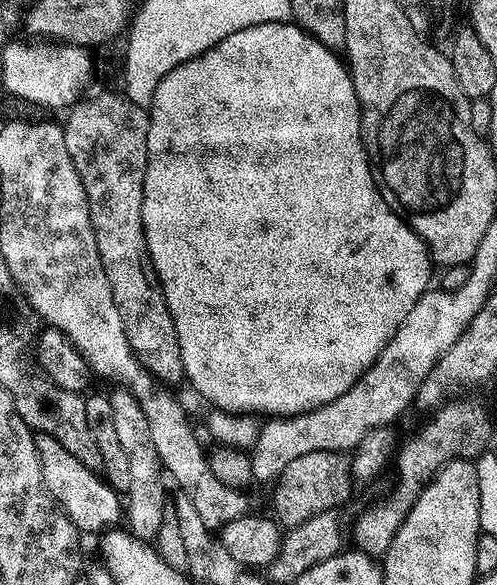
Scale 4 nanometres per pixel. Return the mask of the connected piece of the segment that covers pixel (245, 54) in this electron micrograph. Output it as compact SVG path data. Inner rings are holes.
M292 22L258 24L223 38L223 42L219 42L211 50L175 66L175 70L171 70L171 74L167 74L167 78L163 78L159 82L159 86L155 86L155 92L185 92L185 108L181 108L181 104L173 104L173 108L169 108L169 112L165 112L165 116L161 116L161 120L157 120L157 116L149 116L147 174L143 178L143 192L153 192L153 176L161 176L161 180L165 180L165 184L161 184L161 192L165 192L165 196L161 196L161 200L157 200L157 204L153 204L153 196L149 196L149 208L169 208L169 224L143 224L149 262L157 271L161 289L167 298L167 310L171 310L171 318L175 322L175 334L179 338L179 354L183 362L185 380L203 399L210 400L213 408L221 408L224 412L244 412L246 414L266 412L264 414L266 417L280 418L297 416L300 412L310 412L319 406L327 406L327 402L335 402L335 398L339 398L339 394L351 390L351 386L355 386L359 377L377 361L381 349L388 346L391 338L395 338L395 330L399 330L399 326L403 326L403 318L407 318L407 314L411 314L415 302L419 302L421 295L430 291L431 288L429 279L433 276L435 265L429 259L429 247L418 238L415 230L409 227L408 219L396 212L377 189L377 183L373 177L373 166L369 163L369 154L365 150L365 138L361 134L361 103L357 100L353 77L350 76L348 67L343 63L342 57L340 60L337 56L340 55L334 49L323 46L304 28L299 28ZM189 92L201 92L201 100L197 100L197 96L193 96L193 100L189 100ZM209 92L269 92L269 104L265 104L265 108L269 108L269 124L253 124L253 116L245 116L245 104L229 104L229 100L221 100L221 96L209 96Z

